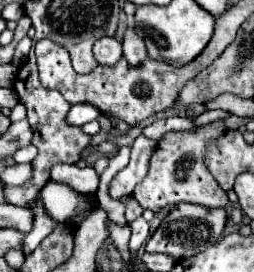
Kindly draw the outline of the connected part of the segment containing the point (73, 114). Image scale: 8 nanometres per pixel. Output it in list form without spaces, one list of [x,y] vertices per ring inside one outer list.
[[[77,104],[77,106],[71,106],[69,114],[67,114],[67,122],[71,126],[83,126],[91,120],[95,120],[101,112],[95,108],[95,106],[89,106],[89,104]]]

